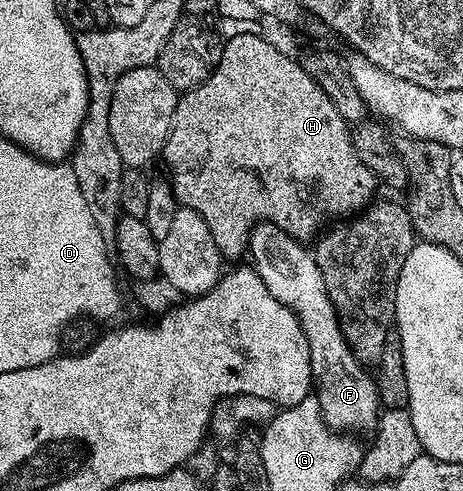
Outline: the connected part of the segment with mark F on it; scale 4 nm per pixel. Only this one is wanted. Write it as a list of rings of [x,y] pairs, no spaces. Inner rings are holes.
[[[263,221],[253,227],[248,241],[251,266],[258,277],[262,277],[266,289],[270,289],[270,293],[274,293],[286,309],[295,313],[302,325],[302,333],[306,333],[306,345],[310,345],[314,397],[320,403],[329,427],[341,433],[371,432],[382,410],[376,380],[364,372],[367,371],[365,364],[349,349],[340,328],[340,319],[322,281],[316,256],[304,247],[307,246],[301,240],[295,239],[278,225]]]

